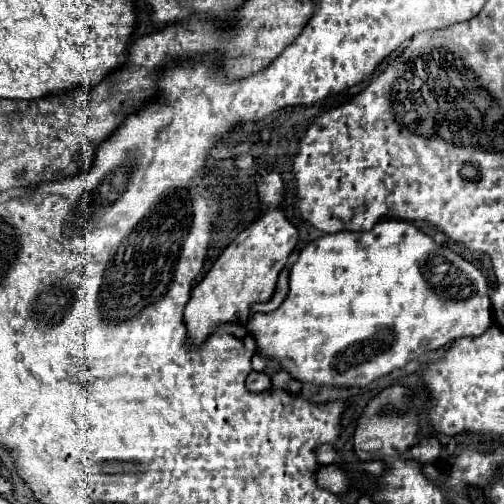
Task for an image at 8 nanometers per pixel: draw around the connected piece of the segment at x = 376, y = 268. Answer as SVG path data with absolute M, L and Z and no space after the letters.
M381 221L365 233L353 233L353 231L339 231L333 235L323 235L311 243L305 245L305 249L299 253L299 259L291 267L289 275L289 293L279 309L271 313L255 313L247 321L247 329L255 335L257 341L257 353L267 357L269 361L277 361L293 379L301 383L313 383L313 385L333 385L333 387L365 387L371 385L375 379L389 375L391 371L405 367L407 361L417 359L419 355L445 347L447 343L453 343L461 337L479 337L487 331L487 327L493 325L493 313L491 313L491 299L487 293L487 281L481 275L477 267L473 267L469 261L459 257L447 247L437 245L429 235L421 233L415 225L407 221Z

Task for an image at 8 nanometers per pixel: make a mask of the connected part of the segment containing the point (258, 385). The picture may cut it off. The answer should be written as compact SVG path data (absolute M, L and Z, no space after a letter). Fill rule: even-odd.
M251 371L249 377L247 377L247 387L249 387L251 393L261 393L261 391L265 391L265 389L271 387L271 379L265 373Z

